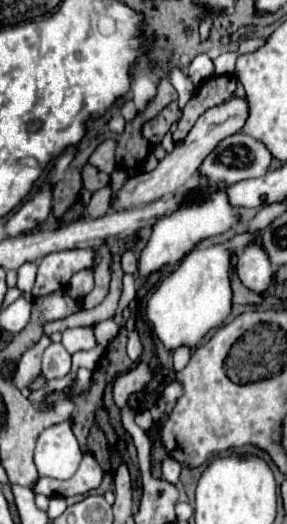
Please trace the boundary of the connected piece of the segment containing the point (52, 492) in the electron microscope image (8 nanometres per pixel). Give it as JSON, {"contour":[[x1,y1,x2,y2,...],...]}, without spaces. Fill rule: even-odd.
{"contour":[[84,455,78,471,66,479,66,481,58,481,58,479,38,479,38,483,34,485,34,493,42,493,46,497,70,497,70,495,84,495,90,493,94,489,100,487,104,477,102,467,96,463,96,459,92,455]]}

